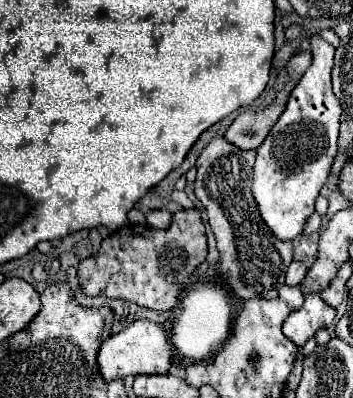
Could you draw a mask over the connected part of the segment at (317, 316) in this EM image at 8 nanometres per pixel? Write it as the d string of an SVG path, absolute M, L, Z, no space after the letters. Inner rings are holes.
M311 293L311 297L305 295L305 303L289 313L289 317L283 323L283 333L297 345L303 347L307 339L315 335L317 329L329 327L329 323L335 319L335 309L327 305L317 293Z

